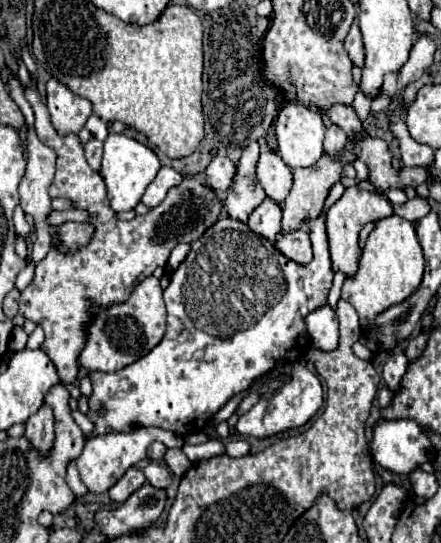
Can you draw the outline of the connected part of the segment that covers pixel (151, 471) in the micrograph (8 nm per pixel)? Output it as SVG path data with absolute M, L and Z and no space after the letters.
M150 462L144 468L144 476L154 488L168 488L172 482L172 474L170 474L168 466L162 462Z

